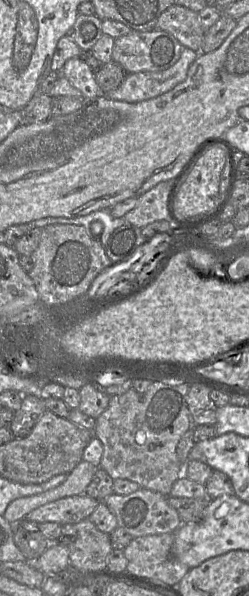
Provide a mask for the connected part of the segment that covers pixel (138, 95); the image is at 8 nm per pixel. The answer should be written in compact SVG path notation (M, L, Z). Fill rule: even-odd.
M184 47L178 61L160 72L126 73L119 88L103 93L108 99L129 103L155 98L185 80L189 66L199 52Z

